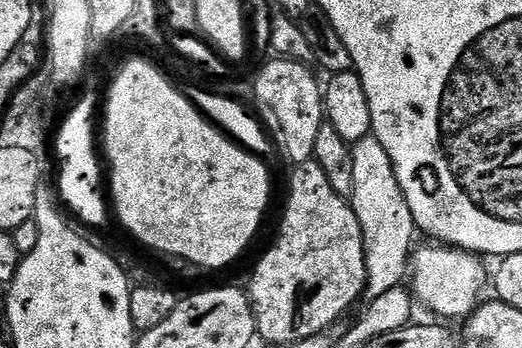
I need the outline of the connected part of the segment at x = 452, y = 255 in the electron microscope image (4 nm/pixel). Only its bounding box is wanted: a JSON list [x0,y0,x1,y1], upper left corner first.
[411,244,487,320]

